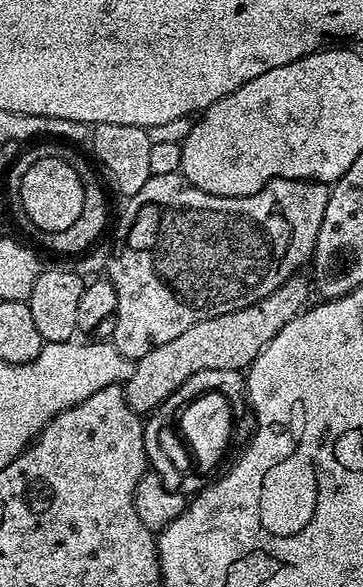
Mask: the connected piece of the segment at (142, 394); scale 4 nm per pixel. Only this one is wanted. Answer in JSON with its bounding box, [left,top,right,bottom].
[125,275,311,414]

